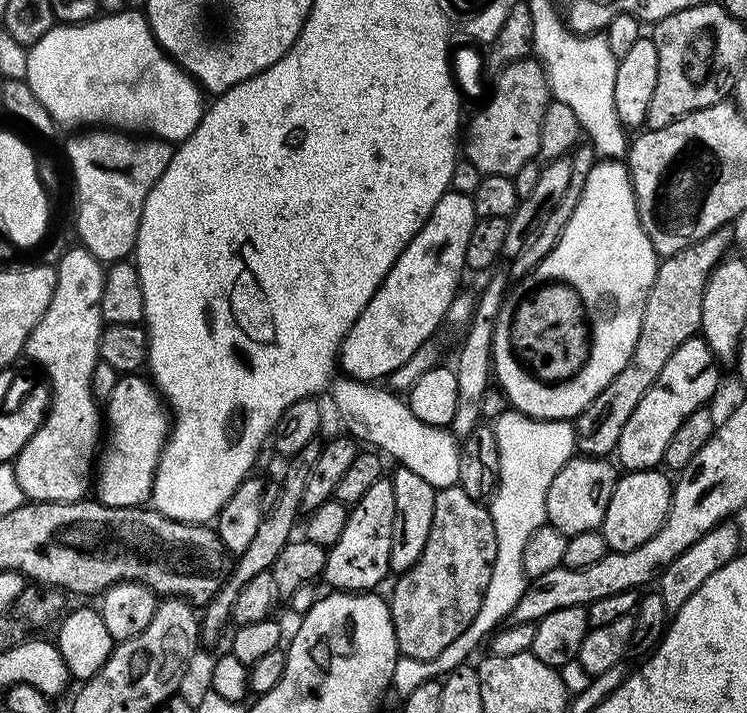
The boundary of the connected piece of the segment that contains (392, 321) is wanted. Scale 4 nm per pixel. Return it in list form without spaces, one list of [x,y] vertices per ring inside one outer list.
[[[446,191],[442,198],[438,198],[438,206],[430,214],[430,218],[414,234],[412,241],[402,250],[402,254],[394,262],[390,274],[386,274],[384,281],[378,286],[374,298],[362,310],[362,314],[340,343],[338,368],[345,372],[347,379],[352,382],[380,382],[388,378],[392,372],[398,370],[419,347],[429,343],[436,332],[436,327],[445,323],[447,308],[458,291],[456,283],[460,280],[460,272],[465,271],[464,255],[466,242],[470,242],[470,230],[474,230],[478,217],[474,210],[474,202],[466,194]]]

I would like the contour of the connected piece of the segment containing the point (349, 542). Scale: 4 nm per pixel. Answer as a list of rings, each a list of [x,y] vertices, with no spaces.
[[[381,478],[370,486],[370,490],[357,504],[351,505],[346,518],[346,526],[342,526],[342,538],[334,542],[327,549],[328,557],[322,573],[322,580],[329,585],[329,589],[337,592],[371,592],[379,589],[379,584],[387,576],[390,576],[390,538],[394,534],[394,514],[396,503],[394,502],[394,486],[391,479]]]

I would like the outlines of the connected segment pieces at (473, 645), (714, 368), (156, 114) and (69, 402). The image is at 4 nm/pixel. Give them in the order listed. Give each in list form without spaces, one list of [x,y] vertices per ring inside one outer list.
[[[515,410],[507,411],[500,417],[497,415],[494,420],[500,455],[500,484],[490,501],[494,534],[498,538],[498,554],[494,558],[490,586],[486,586],[486,594],[474,620],[437,658],[420,660],[397,657],[391,682],[397,697],[408,696],[424,682],[439,679],[465,665],[470,654],[492,634],[492,612],[507,617],[514,606],[518,606],[524,593],[526,577],[522,550],[526,542],[530,542],[530,534],[546,523],[546,494],[550,490],[550,482],[554,482],[558,470],[562,470],[562,466],[577,455],[576,426],[571,420],[535,420]]]
[[[691,336],[674,354],[670,362],[662,366],[662,374],[646,390],[642,402],[634,406],[634,414],[622,426],[622,438],[618,438],[615,455],[620,456],[619,467],[629,472],[652,470],[663,461],[666,446],[674,438],[674,430],[694,414],[694,410],[705,407],[708,399],[716,392],[720,384],[720,368],[710,346],[699,336]]]
[[[136,12],[100,14],[85,24],[57,23],[27,49],[28,85],[57,125],[107,126],[169,142],[194,134],[204,116],[205,93],[161,50],[147,19]]]
[[[75,246],[55,265],[54,298],[46,314],[24,343],[24,352],[44,367],[50,385],[50,403],[42,426],[22,446],[14,461],[16,484],[29,501],[66,504],[89,495],[98,449],[102,444],[102,412],[90,390],[90,374],[100,360],[100,303],[105,265],[82,246]]]

